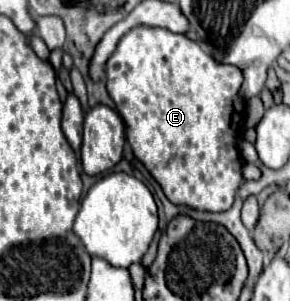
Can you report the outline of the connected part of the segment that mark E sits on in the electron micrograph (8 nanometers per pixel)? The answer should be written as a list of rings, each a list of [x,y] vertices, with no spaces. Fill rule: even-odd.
[[[132,28],[120,38],[106,62],[106,88],[126,122],[126,142],[172,204],[186,204],[204,212],[228,210],[244,180],[244,160],[238,148],[244,128],[244,100],[240,98],[244,76],[240,68],[216,62],[196,42],[186,38],[186,34],[166,32],[166,38],[162,38],[156,30],[160,28]]]

